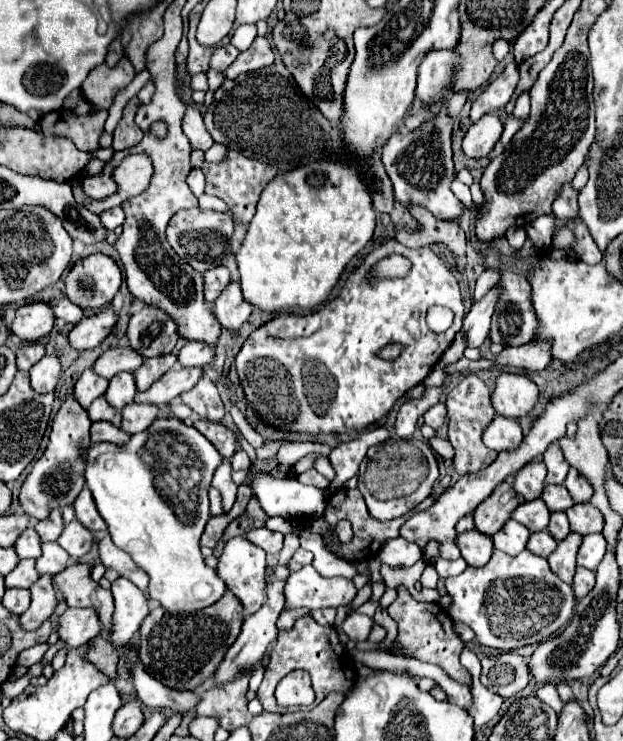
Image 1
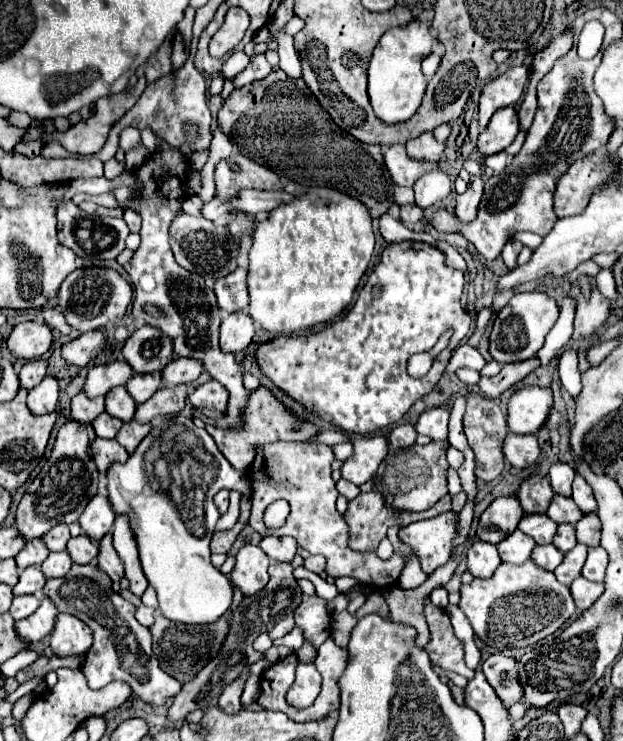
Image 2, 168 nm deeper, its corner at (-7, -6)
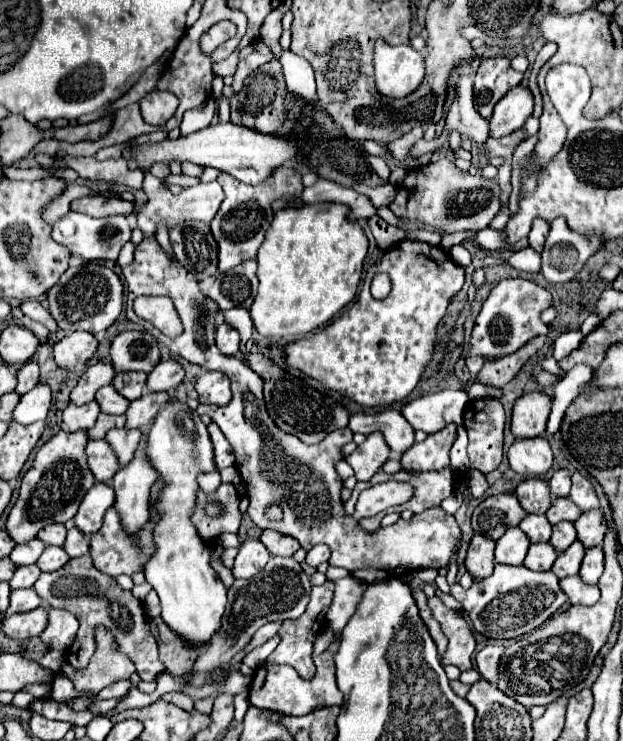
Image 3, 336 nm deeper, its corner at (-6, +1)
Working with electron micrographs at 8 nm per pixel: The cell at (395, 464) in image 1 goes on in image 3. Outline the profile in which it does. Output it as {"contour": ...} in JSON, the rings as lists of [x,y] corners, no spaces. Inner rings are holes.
{"contour":[[[447,425],[441,431],[427,435],[425,441],[415,443],[401,457],[405,471],[437,471],[449,465],[449,449],[457,437],[457,427]]]}

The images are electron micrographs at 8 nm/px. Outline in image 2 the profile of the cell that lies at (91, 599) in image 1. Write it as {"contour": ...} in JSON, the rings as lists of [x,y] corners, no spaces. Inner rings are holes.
{"contour":[[[72,564],[72,570],[66,576],[50,578],[46,582],[44,594],[56,604],[60,612],[72,614],[92,628],[94,644],[86,652],[86,662],[82,666],[82,672],[88,678],[88,686],[92,690],[100,690],[114,680],[124,680],[132,686],[134,696],[142,698],[154,708],[164,706],[168,698],[174,698],[180,692],[182,684],[160,670],[152,652],[152,634],[134,618],[136,606],[112,590],[112,580],[106,572],[100,572],[96,564]]]}

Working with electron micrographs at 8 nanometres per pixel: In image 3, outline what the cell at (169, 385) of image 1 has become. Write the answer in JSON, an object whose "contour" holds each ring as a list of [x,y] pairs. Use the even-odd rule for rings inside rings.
{"contour":[[[143,393],[139,399],[135,399],[129,405],[129,409],[125,413],[125,417],[127,417],[125,429],[147,427],[167,399],[169,399],[167,393],[147,393],[147,395]]]}

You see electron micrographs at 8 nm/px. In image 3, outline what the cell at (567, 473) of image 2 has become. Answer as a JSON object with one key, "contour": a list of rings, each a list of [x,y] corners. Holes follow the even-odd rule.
{"contour":[[[559,469],[553,473],[551,481],[549,481],[551,493],[553,497],[569,497],[569,489],[571,489],[571,473],[567,469]]]}

